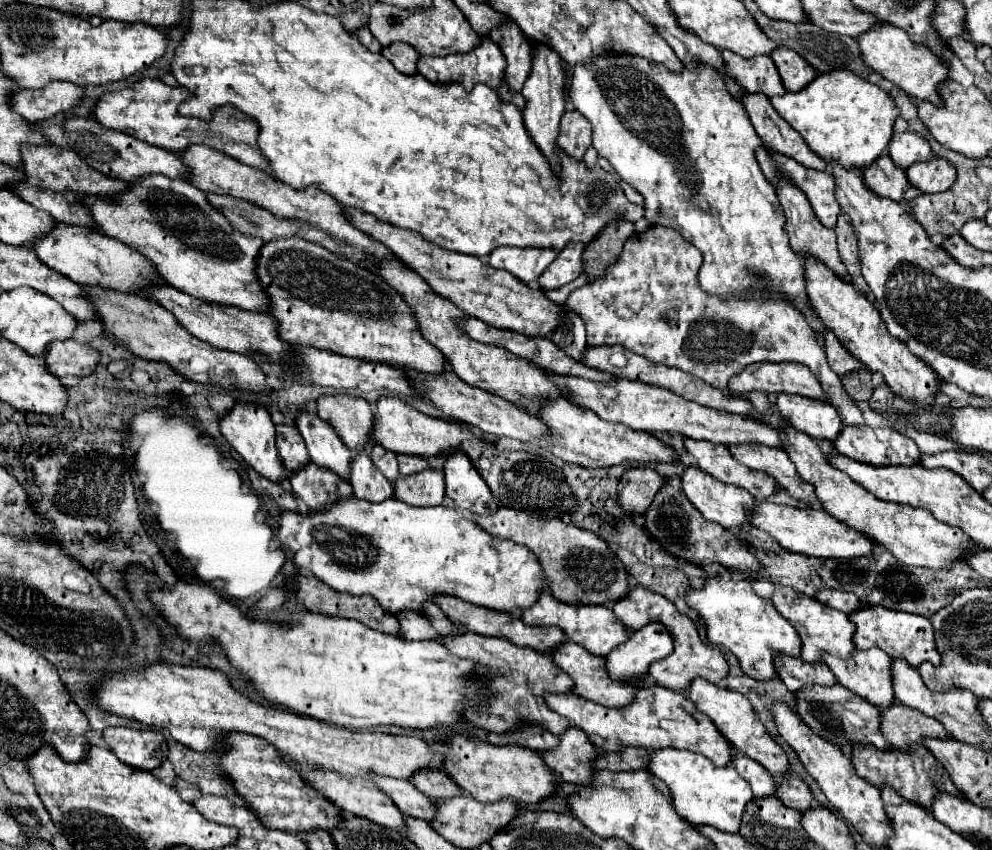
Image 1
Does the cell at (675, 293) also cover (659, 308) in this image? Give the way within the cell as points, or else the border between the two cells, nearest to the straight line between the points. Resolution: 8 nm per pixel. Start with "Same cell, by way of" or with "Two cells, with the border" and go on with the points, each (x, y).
Same cell, by way of (670, 303)

